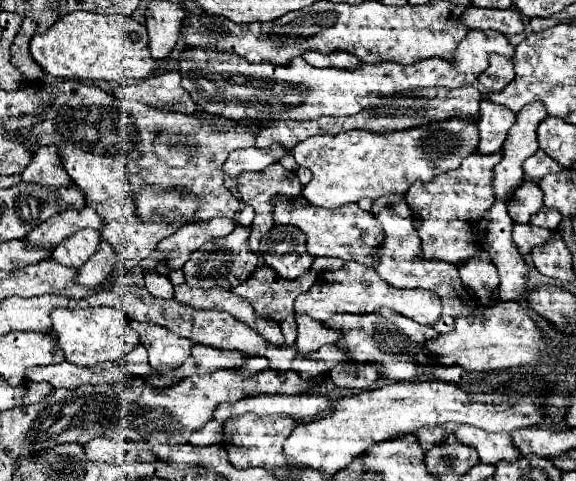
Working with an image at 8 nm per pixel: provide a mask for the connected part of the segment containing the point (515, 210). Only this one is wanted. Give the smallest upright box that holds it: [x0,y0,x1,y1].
[506,179,544,223]

